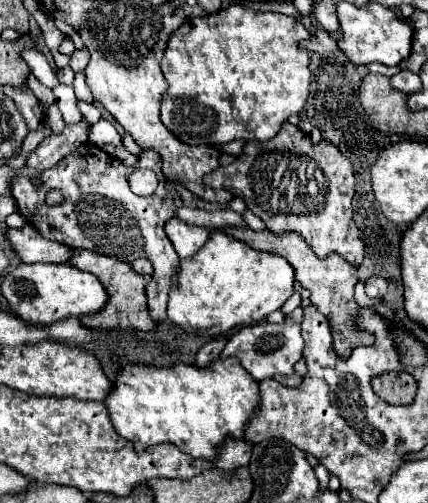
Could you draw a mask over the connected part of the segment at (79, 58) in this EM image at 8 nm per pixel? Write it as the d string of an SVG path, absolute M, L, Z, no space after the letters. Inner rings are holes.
M78 49L70 55L70 67L74 71L84 71L84 67L88 65L88 59L90 59L90 53L86 49Z

